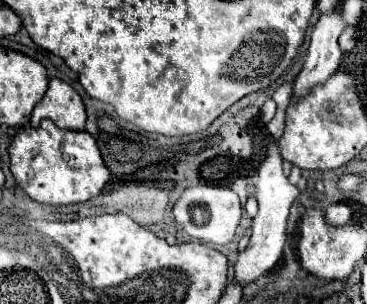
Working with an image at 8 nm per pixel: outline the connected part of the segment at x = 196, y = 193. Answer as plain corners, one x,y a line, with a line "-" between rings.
198,184
198,186
190,186
182,192
182,196
178,198
178,202
172,208
176,222
200,244
208,244
208,246
224,246
228,242
232,242
234,232
240,224
240,216
242,216
242,206
238,196
230,190
230,188
218,188
218,186
206,186
206,184

